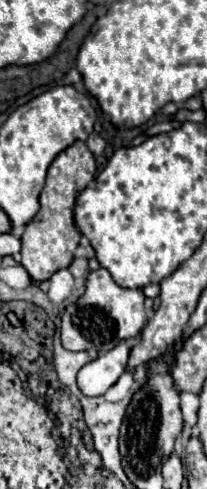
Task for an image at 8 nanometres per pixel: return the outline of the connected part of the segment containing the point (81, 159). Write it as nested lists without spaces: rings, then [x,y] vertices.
[[[76,141],[66,147],[48,167],[46,185],[40,193],[40,211],[38,215],[26,225],[22,233],[22,267],[30,273],[34,281],[46,281],[58,269],[64,269],[72,263],[74,249],[80,241],[80,231],[74,225],[74,201],[76,195],[94,179],[96,175],[96,161],[86,143]]]

